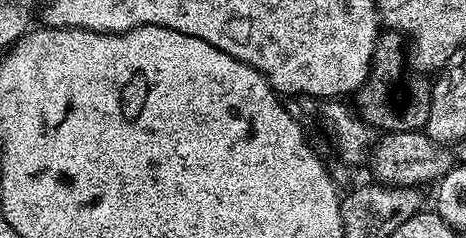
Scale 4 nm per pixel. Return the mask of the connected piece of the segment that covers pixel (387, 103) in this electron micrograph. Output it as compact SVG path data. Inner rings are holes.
M383 30L374 42L374 62L370 64L370 74L356 92L358 114L371 129L382 133L421 131L428 121L431 84L425 74L416 70L411 56L410 59L406 56L406 47L408 51L408 40L402 32Z

